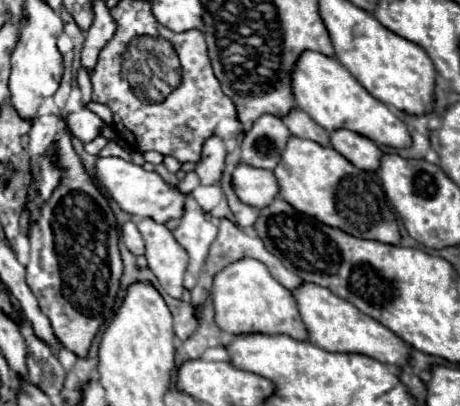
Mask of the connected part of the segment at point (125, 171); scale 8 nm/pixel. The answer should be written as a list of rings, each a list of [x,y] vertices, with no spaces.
[[[97,157],[95,171],[99,185],[117,201],[117,205],[125,213],[133,217],[153,217],[157,223],[181,217],[185,195],[179,193],[175,187],[167,185],[155,171],[149,173],[143,167],[119,157]]]

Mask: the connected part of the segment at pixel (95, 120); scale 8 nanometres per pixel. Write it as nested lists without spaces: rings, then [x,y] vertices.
[[[81,107],[75,113],[69,113],[65,123],[67,123],[67,129],[83,143],[93,141],[101,133],[101,125],[103,125],[103,121],[87,107]]]

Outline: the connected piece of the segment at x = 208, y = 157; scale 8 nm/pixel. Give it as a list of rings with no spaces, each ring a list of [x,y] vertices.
[[[209,137],[203,143],[201,159],[195,169],[195,173],[201,179],[201,185],[215,185],[221,179],[223,167],[225,167],[225,155],[227,155],[227,151],[219,137]]]

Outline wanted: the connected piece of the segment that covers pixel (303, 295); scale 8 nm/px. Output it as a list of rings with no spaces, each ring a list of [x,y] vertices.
[[[305,281],[293,291],[293,297],[297,301],[297,309],[301,313],[301,319],[309,333],[309,341],[313,345],[325,351],[361,353],[389,365],[405,365],[409,361],[407,345],[393,331],[389,331],[385,325],[381,325],[373,317],[361,313],[353,303],[333,295],[329,289]]]

